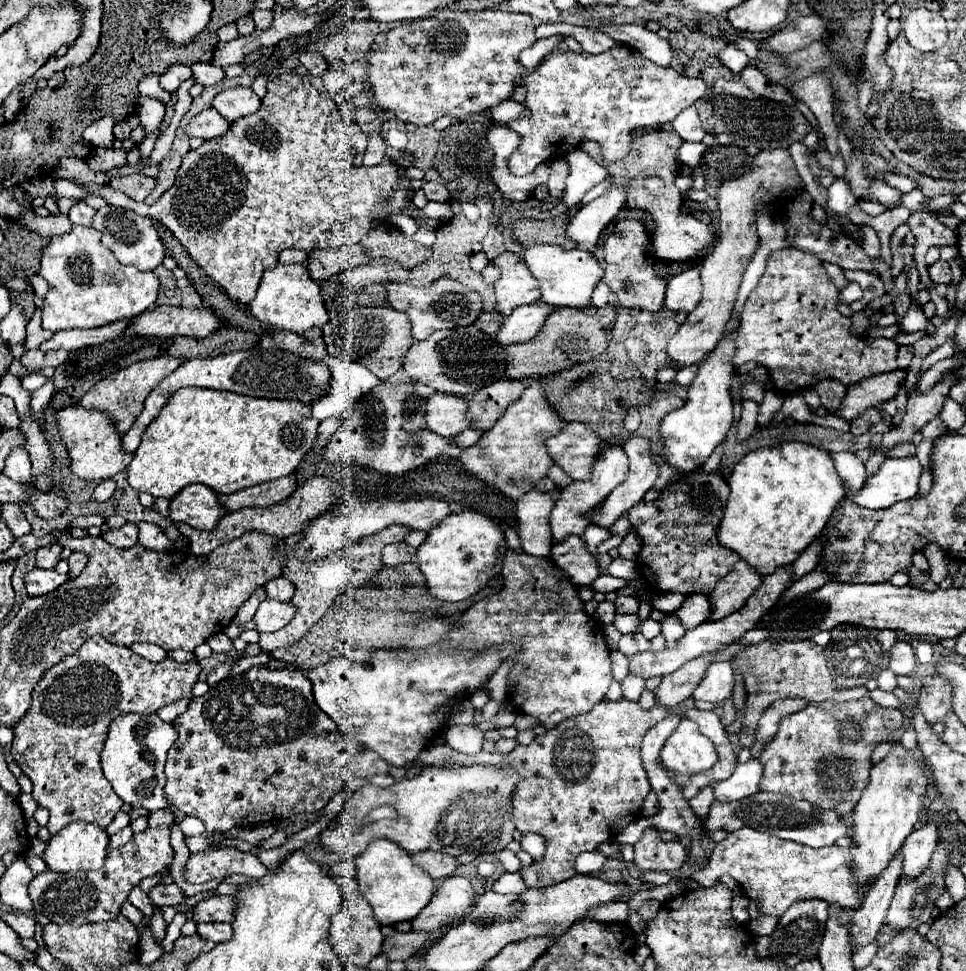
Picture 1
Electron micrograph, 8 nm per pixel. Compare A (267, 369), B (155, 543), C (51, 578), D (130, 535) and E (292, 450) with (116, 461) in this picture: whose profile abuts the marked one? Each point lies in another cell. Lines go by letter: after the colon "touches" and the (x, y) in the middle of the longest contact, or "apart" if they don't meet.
A: touches (121, 448)
B: apart
C: apart
D: apart
E: touches (130, 461)

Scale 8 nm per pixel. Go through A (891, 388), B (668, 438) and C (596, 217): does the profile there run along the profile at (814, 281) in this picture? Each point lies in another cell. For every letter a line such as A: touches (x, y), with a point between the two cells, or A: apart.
A: touches (872, 375)
B: touches (734, 351)
C: apart

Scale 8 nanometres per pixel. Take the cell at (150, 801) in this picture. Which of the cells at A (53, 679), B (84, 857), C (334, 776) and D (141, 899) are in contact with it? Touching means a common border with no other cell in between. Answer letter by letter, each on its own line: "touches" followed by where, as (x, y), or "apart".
A: touches (103, 746)
B: apart
C: touches (164, 765)
D: apart

